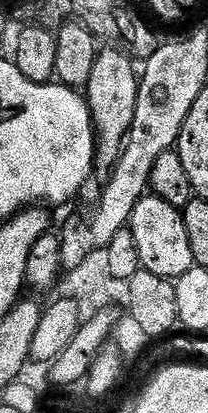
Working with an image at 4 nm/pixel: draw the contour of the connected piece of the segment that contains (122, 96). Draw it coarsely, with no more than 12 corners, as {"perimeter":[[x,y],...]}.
{"perimeter":[[99,50],[84,88],[95,168],[114,170],[136,117],[139,72]]}

